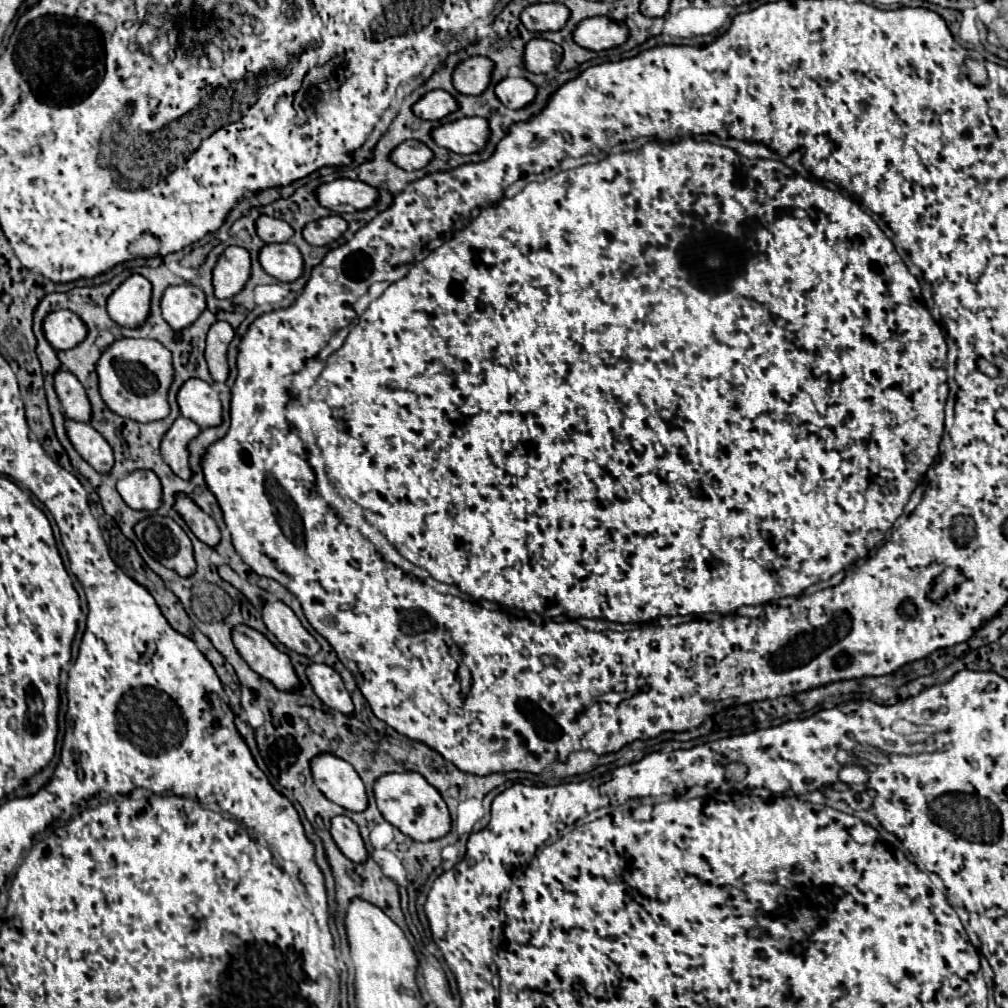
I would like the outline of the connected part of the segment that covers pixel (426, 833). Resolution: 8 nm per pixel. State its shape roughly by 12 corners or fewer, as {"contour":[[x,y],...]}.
{"contour":[[417,772],[381,776],[383,818],[417,842],[451,830],[447,804]]}

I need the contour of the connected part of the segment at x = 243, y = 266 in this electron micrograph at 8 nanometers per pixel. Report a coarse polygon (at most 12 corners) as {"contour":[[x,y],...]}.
{"contour":[[227,246],[213,268],[217,298],[235,296],[251,270],[249,252]]}

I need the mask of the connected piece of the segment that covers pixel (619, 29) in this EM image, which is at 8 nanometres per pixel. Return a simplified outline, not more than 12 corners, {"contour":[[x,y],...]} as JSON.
{"contour":[[607,16],[585,18],[573,30],[589,50],[621,46],[625,24]]}

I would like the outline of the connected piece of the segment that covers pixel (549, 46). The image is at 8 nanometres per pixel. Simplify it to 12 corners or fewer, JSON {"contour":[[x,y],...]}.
{"contour":[[533,38],[525,44],[523,64],[547,74],[563,50],[555,42]]}

